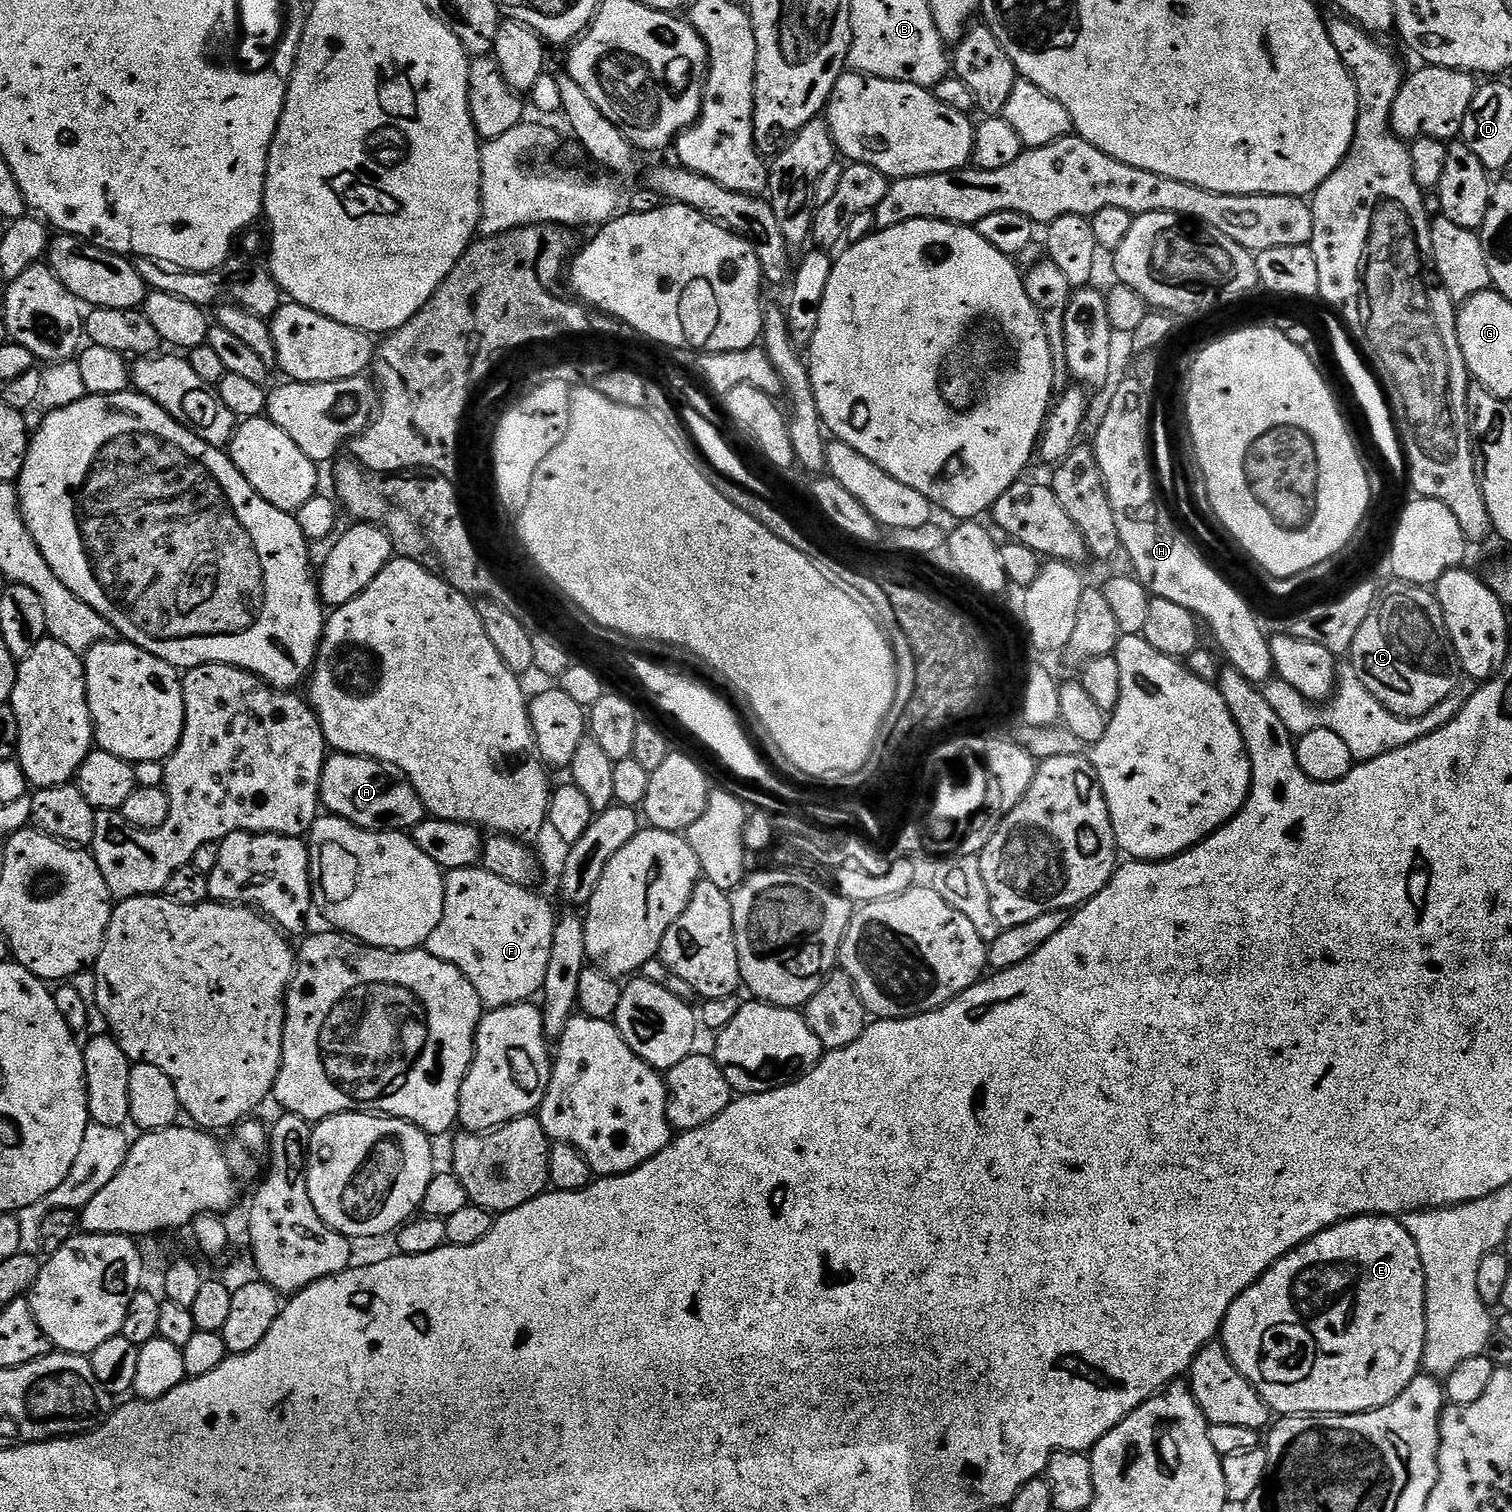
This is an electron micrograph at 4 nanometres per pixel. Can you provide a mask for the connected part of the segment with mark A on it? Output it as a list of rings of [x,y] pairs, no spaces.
[[[332,754],[325,759],[322,770],[322,782],[320,783],[321,805],[331,815],[341,816],[349,820],[354,826],[364,828],[368,832],[402,832],[417,828],[426,819],[424,803],[412,788],[408,777],[398,766],[384,764],[380,760],[372,760],[369,756],[345,756]]]

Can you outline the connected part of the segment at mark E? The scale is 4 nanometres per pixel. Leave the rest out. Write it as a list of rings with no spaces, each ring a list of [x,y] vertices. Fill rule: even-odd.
[[[1355,1216],[1352,1220],[1344,1220],[1341,1224],[1335,1224],[1332,1228],[1322,1230],[1314,1238],[1310,1238],[1304,1244],[1299,1244],[1292,1252],[1287,1252],[1280,1261],[1270,1270],[1266,1270],[1266,1274],[1262,1274],[1253,1284],[1242,1294],[1238,1294],[1238,1298],[1234,1298],[1234,1302],[1230,1306],[1230,1310],[1226,1314],[1224,1324],[1220,1327],[1219,1339],[1224,1345],[1226,1354],[1230,1354],[1230,1362],[1234,1362],[1234,1366],[1238,1366],[1238,1370],[1246,1379],[1258,1390],[1261,1398],[1268,1403],[1273,1413],[1279,1414],[1281,1417],[1286,1416],[1349,1416],[1350,1414],[1358,1414],[1359,1412],[1373,1412],[1375,1408],[1386,1406],[1390,1402],[1394,1402],[1394,1398],[1398,1398],[1398,1394],[1402,1394],[1406,1390],[1406,1386],[1410,1386],[1410,1382],[1414,1377],[1421,1375],[1422,1365],[1424,1362],[1424,1347],[1426,1346],[1426,1314],[1424,1307],[1426,1306],[1426,1278],[1422,1270],[1422,1258],[1418,1258],[1418,1246],[1414,1242],[1414,1238],[1410,1238],[1410,1234],[1406,1234],[1403,1223],[1399,1219],[1391,1216]]]

